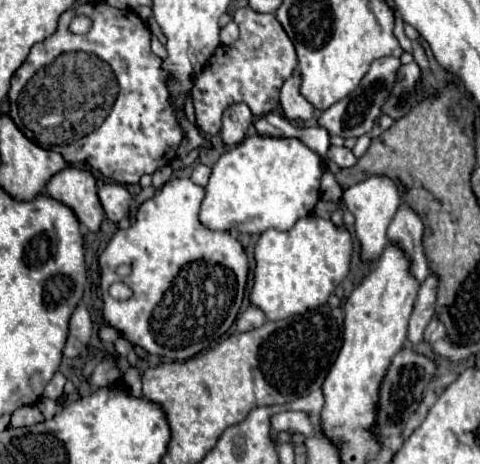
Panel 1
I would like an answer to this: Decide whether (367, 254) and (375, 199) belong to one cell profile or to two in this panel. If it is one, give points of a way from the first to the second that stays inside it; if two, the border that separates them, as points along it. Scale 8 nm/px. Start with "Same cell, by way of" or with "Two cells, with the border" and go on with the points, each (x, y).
Same cell, by way of (364, 232)

